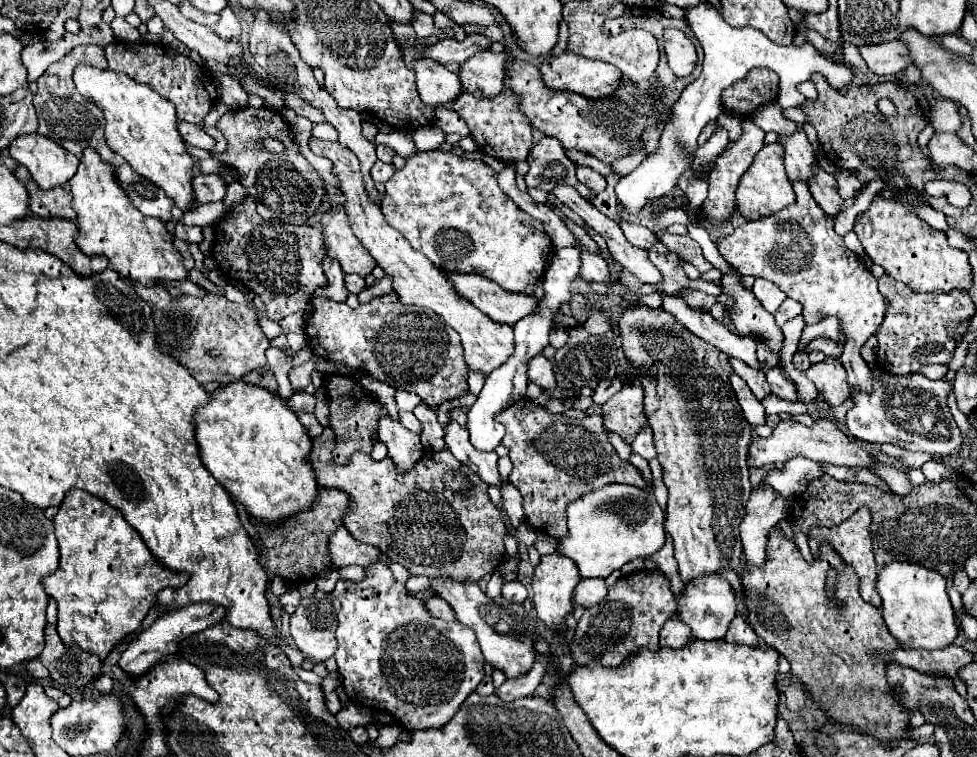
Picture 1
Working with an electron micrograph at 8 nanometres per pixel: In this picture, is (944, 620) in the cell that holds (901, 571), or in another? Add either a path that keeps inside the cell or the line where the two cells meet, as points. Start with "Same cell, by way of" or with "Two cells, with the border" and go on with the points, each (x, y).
Same cell, by way of (925, 593)

